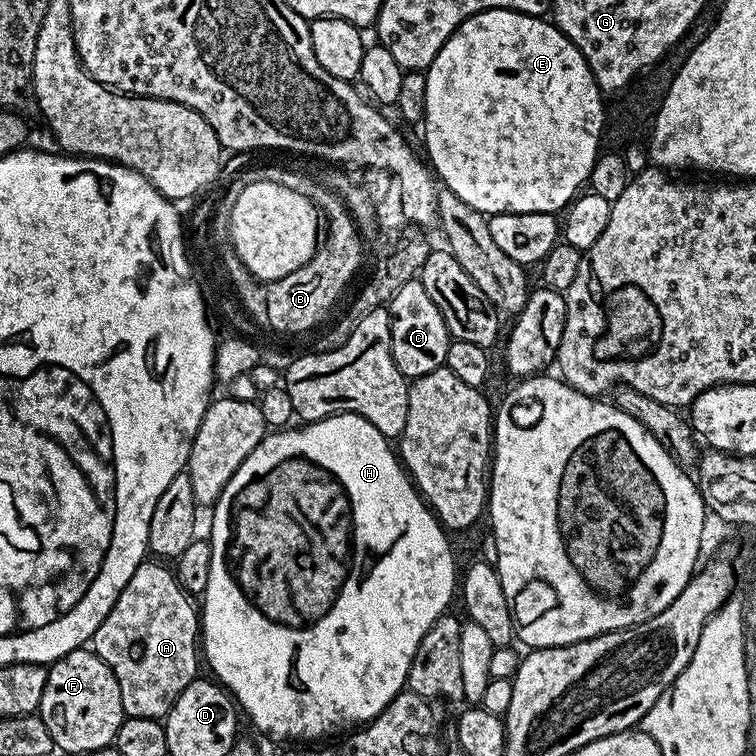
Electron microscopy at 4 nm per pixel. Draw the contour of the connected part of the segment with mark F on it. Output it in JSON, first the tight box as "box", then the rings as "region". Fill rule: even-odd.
{"box":[38,646,126,754],"region":[[[84,646],[66,654],[48,668],[46,690],[42,690],[38,715],[59,751],[84,754],[109,747],[126,718],[122,694],[110,666],[106,666],[100,656]]]}

